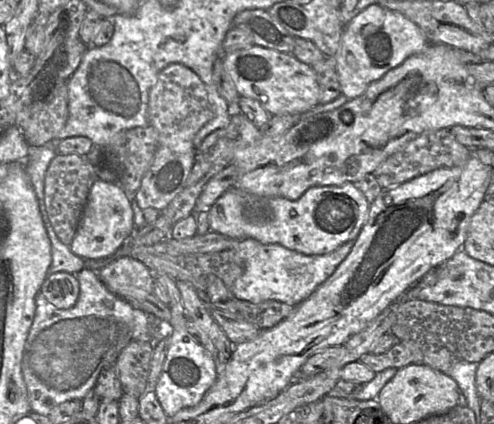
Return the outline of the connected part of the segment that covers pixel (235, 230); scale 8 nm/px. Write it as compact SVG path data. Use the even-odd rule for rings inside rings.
M355 183L341 186L313 186L296 200L284 197L258 197L231 188L209 209L209 224L211 232L232 239L254 239L263 244L280 244L305 255L321 255L336 250L348 241L355 241L367 220L370 205Z

